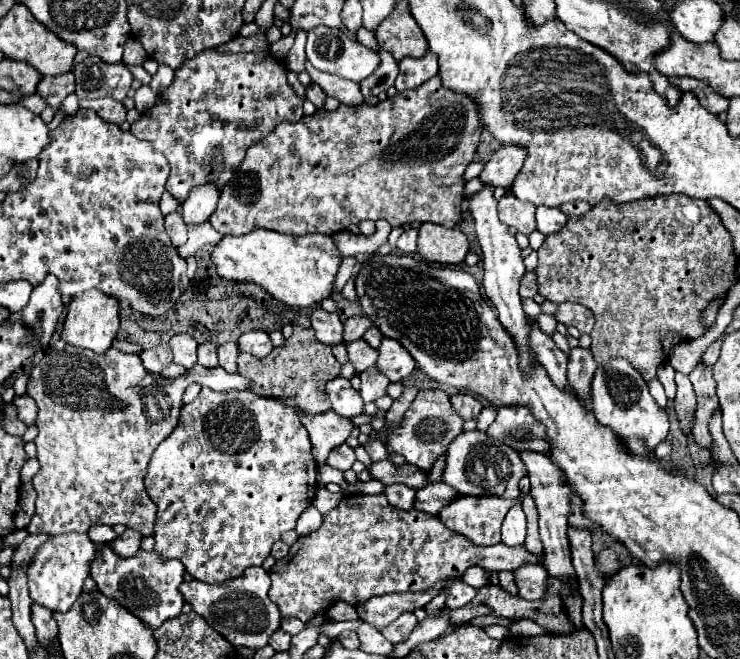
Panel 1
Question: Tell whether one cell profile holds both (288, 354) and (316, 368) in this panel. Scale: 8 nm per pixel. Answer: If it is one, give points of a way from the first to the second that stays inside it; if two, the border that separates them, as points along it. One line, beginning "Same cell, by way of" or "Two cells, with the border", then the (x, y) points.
Same cell, by way of (304, 359)

